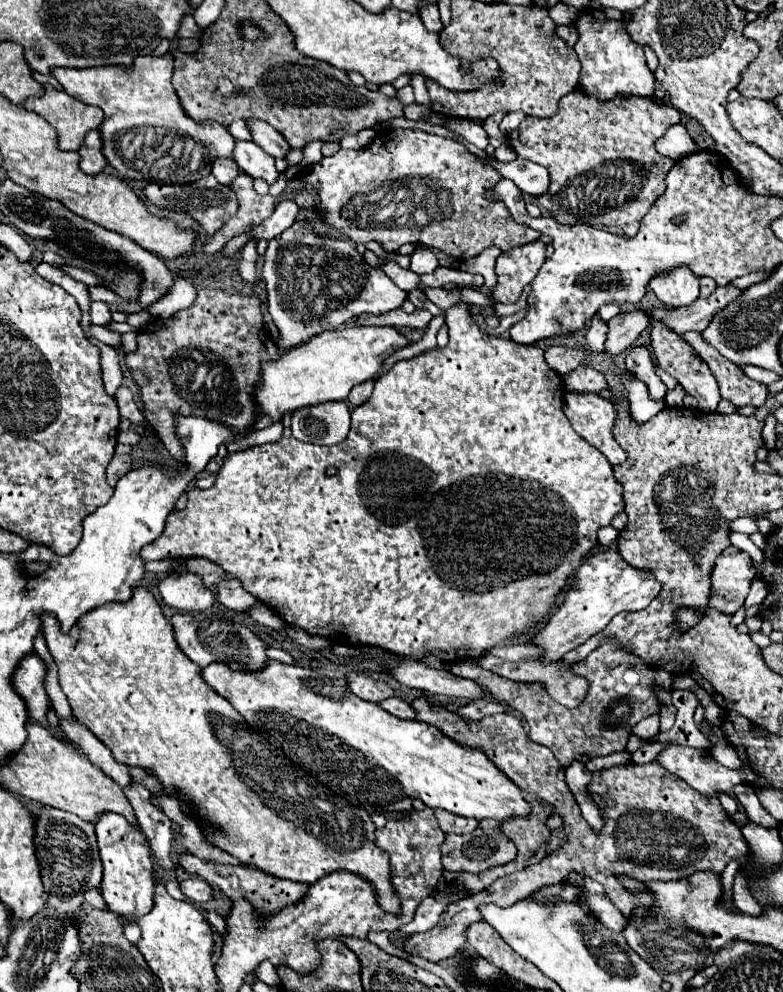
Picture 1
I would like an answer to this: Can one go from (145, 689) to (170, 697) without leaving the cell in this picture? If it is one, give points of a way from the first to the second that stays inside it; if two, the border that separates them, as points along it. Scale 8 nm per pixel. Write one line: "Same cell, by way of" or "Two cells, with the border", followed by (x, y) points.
Same cell, by way of (162, 699)

